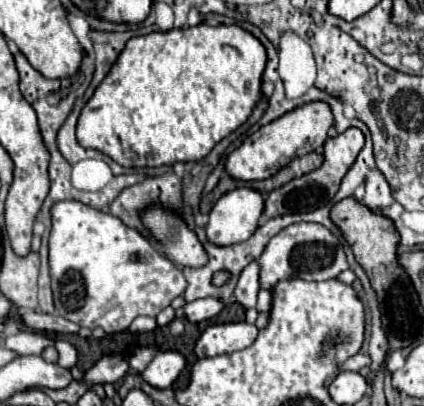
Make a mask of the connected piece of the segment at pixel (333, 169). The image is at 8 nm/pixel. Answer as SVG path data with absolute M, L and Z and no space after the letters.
M350 127L348 131L328 139L324 143L324 163L318 169L302 175L300 179L292 179L292 181L284 183L282 187L274 189L272 193L268 193L266 209L264 209L266 217L278 217L278 215L284 215L284 213L306 213L306 211L314 211L318 207L324 207L324 205L332 203L334 195L340 189L340 183L342 183L344 175L348 173L348 169L354 165L358 153L362 151L364 141L366 141L364 133L356 127Z

